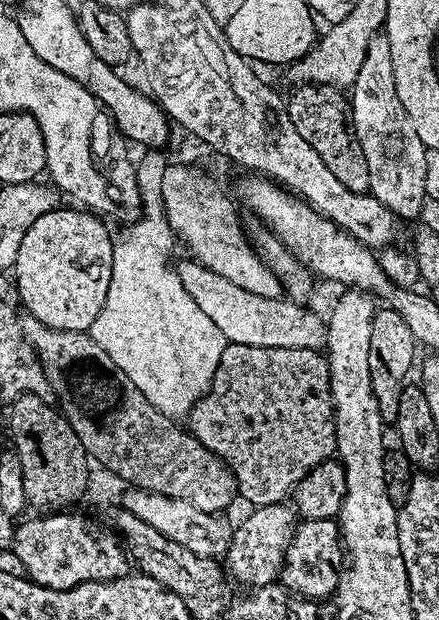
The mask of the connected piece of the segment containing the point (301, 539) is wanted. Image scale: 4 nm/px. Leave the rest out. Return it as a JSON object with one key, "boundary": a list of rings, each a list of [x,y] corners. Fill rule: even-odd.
{"boundary":[[[336,519],[300,521],[295,527],[295,535],[291,537],[291,543],[283,561],[282,585],[300,598],[330,599],[339,585],[340,566],[344,558],[345,551],[341,545],[339,523]]]}

